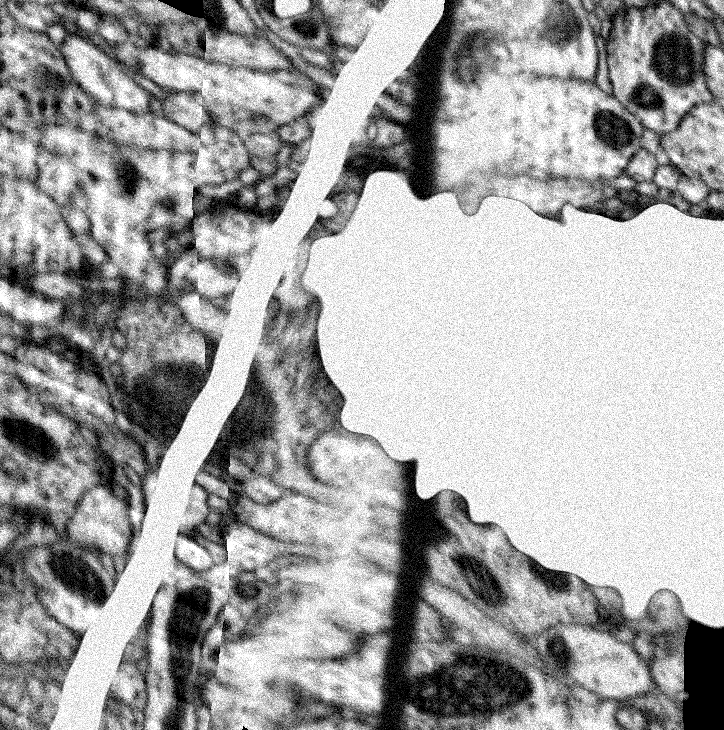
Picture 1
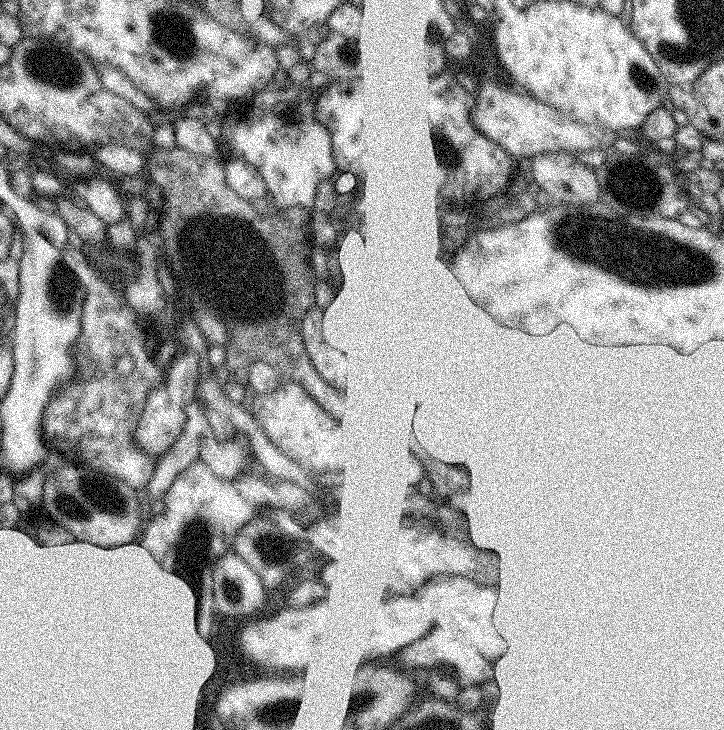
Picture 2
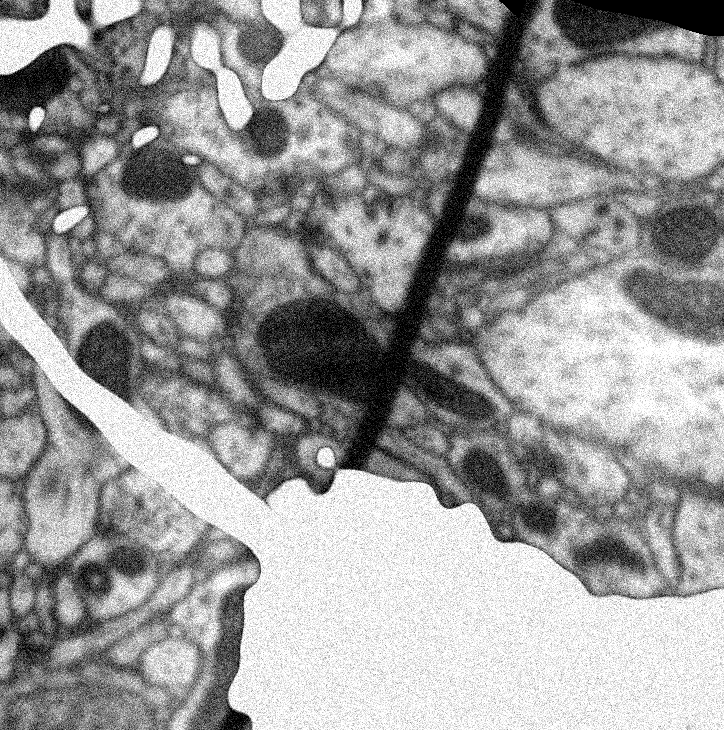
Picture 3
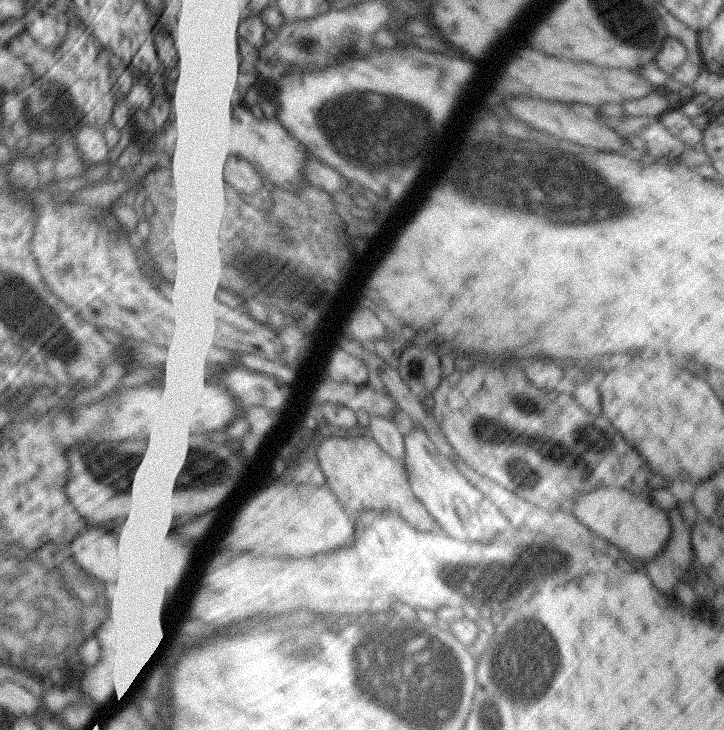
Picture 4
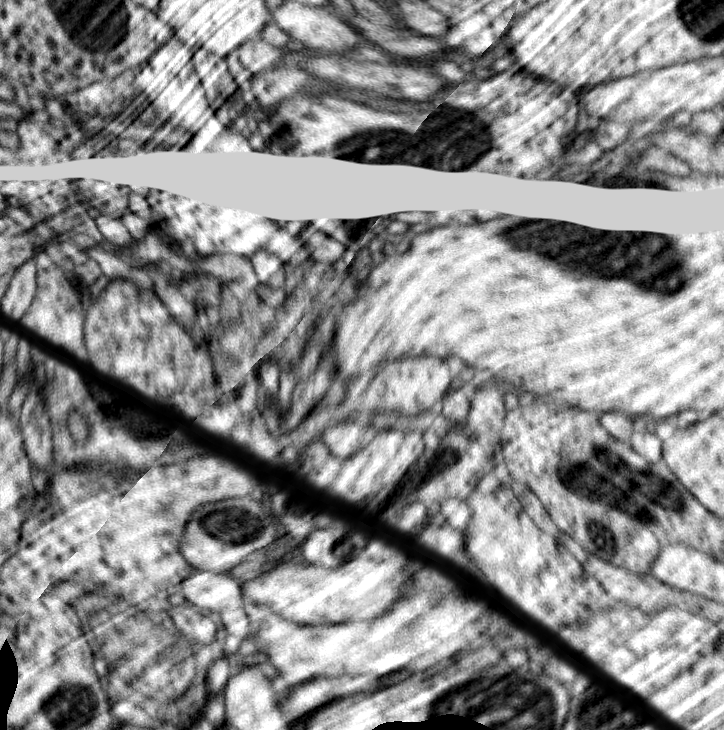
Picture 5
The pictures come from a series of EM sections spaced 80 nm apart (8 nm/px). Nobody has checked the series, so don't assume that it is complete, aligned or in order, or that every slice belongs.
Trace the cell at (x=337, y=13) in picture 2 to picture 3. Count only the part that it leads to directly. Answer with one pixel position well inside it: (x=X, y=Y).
(x=471, y=113)

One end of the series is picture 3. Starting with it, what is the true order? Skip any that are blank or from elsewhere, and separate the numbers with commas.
3, 2, 1, 4, 5

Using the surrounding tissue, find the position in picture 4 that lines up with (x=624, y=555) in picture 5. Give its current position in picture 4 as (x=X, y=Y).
(x=541, y=497)

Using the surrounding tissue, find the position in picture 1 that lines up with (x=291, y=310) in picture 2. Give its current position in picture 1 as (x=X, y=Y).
(x=294, y=435)

